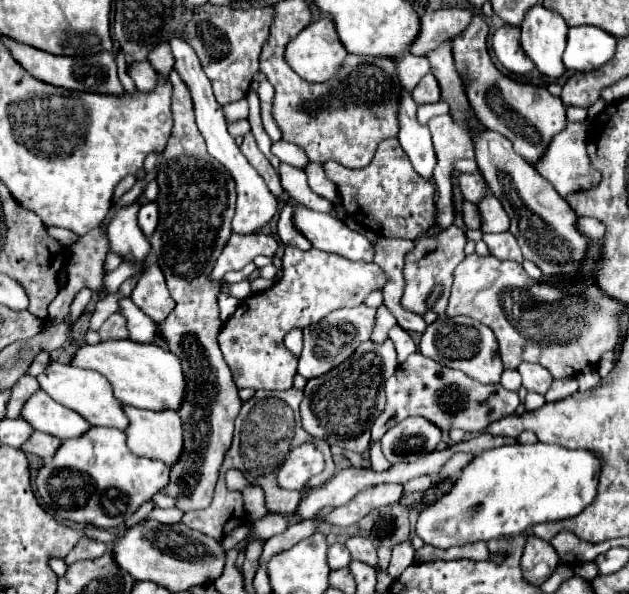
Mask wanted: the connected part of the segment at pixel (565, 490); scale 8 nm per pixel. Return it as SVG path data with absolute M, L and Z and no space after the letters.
M537 442L531 446L513 444L485 450L483 454L475 456L467 468L463 468L453 488L445 496L441 496L437 504L425 508L419 514L417 536L425 544L447 550L451 546L465 546L479 540L491 540L497 536L517 536L541 522L573 518L593 504L597 496L599 474L601 474L601 462L589 450L583 448L569 450L563 446L547 446Z

